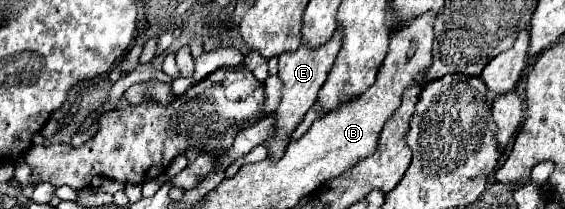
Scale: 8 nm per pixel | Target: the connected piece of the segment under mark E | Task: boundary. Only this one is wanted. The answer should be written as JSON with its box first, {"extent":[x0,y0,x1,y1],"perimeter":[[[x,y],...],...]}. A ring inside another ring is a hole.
{"extent":[266,31,340,161],"perimeter":[[[334,31],[334,37],[326,45],[322,45],[322,49],[318,49],[318,53],[306,53],[306,49],[300,47],[294,53],[284,53],[282,57],[278,57],[278,77],[282,79],[282,97],[280,97],[280,105],[276,109],[276,131],[270,139],[266,139],[268,159],[278,161],[282,157],[282,153],[286,151],[286,147],[290,143],[290,135],[300,125],[306,111],[314,105],[318,91],[328,77],[330,65],[334,63],[334,57],[338,55],[338,49],[340,49],[338,31]]]}

